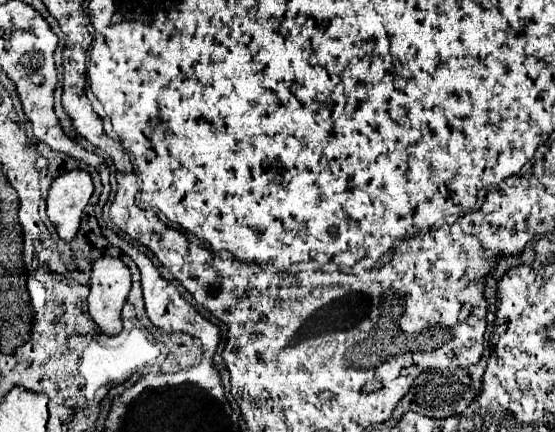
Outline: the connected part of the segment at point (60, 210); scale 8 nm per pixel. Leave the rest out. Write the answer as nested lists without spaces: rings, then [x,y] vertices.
[[[72,169],[52,181],[48,193],[48,219],[64,241],[72,241],[80,229],[82,211],[92,197],[92,177],[88,171]]]

